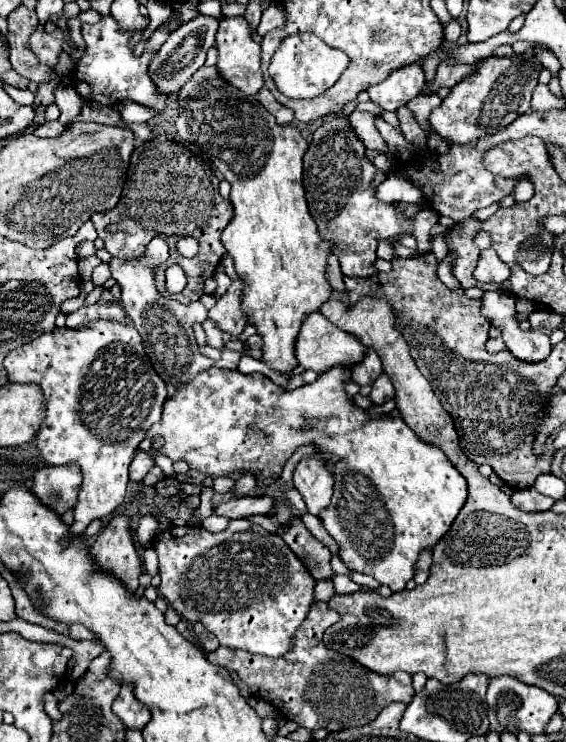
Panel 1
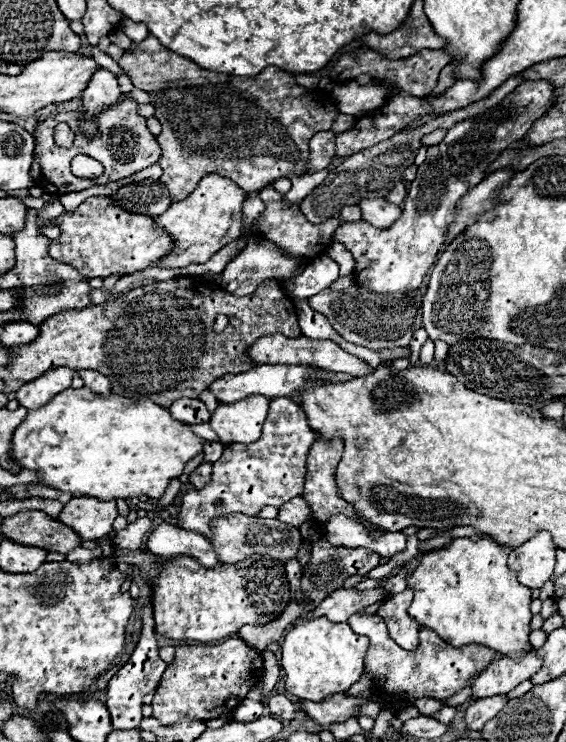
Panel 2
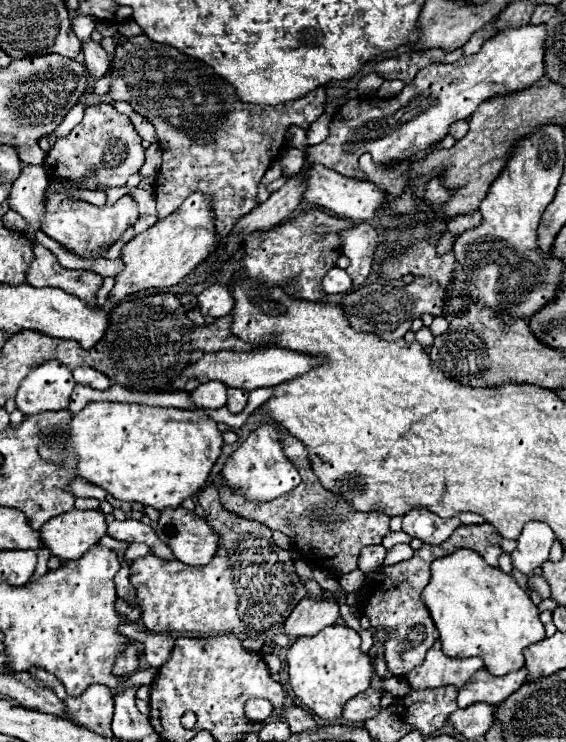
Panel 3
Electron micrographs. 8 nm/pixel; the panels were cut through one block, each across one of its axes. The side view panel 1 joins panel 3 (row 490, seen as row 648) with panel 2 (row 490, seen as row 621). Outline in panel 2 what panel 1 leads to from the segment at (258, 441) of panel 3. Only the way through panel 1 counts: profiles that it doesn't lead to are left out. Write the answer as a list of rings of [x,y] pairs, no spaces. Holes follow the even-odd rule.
[[[276,398],[270,402],[268,408],[268,416],[266,422],[262,426],[262,434],[256,442],[252,444],[228,444],[220,456],[220,460],[216,460],[212,464],[212,478],[210,482],[196,490],[190,488],[188,492],[184,492],[180,496],[180,514],[178,514],[178,528],[188,530],[188,532],[196,532],[202,534],[206,538],[212,538],[212,520],[218,516],[226,516],[226,514],[248,514],[248,516],[256,516],[264,506],[276,506],[280,508],[282,504],[290,502],[292,498],[300,496],[304,490],[304,476],[306,476],[306,456],[312,448],[312,444],[318,440],[318,432],[314,432],[308,426],[308,418],[306,412],[290,398]]]

